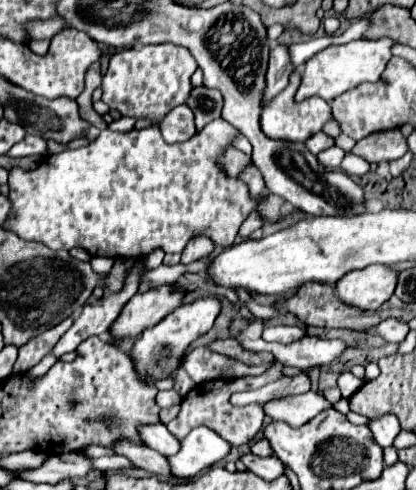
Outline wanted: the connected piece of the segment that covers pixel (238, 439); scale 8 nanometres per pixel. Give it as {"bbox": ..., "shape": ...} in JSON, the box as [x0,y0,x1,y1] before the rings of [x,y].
{"bbox":[168,362,284,446],"shape":[[[274,362],[264,374],[260,376],[242,376],[242,378],[232,378],[232,380],[212,380],[212,382],[204,382],[198,384],[194,390],[190,390],[184,400],[182,400],[182,408],[180,414],[168,424],[168,430],[176,436],[176,438],[186,438],[186,434],[196,428],[196,426],[208,426],[212,430],[216,430],[222,438],[226,438],[232,446],[242,446],[248,444],[260,430],[262,430],[262,422],[264,422],[264,406],[262,404],[248,404],[248,406],[232,406],[230,404],[230,396],[234,392],[246,392],[246,390],[258,390],[274,380],[280,380],[284,376],[284,364]]]}

